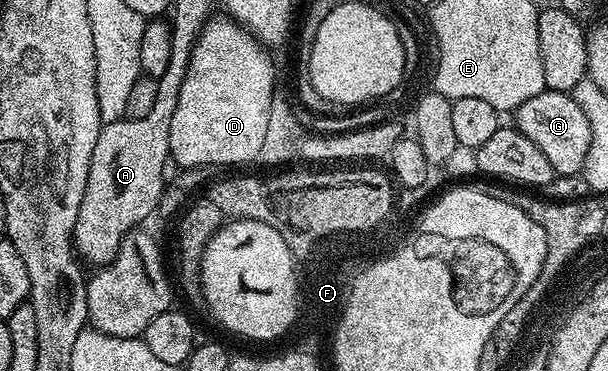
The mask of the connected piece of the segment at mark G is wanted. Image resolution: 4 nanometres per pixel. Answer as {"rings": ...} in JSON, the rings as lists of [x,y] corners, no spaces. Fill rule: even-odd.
{"rings":[[[545,89],[538,93],[538,97],[530,97],[530,101],[516,108],[514,118],[516,130],[530,137],[530,141],[534,141],[534,145],[546,153],[546,161],[550,161],[557,176],[579,176],[583,172],[592,144],[592,130],[582,105],[578,105],[578,101],[569,92]]]}

